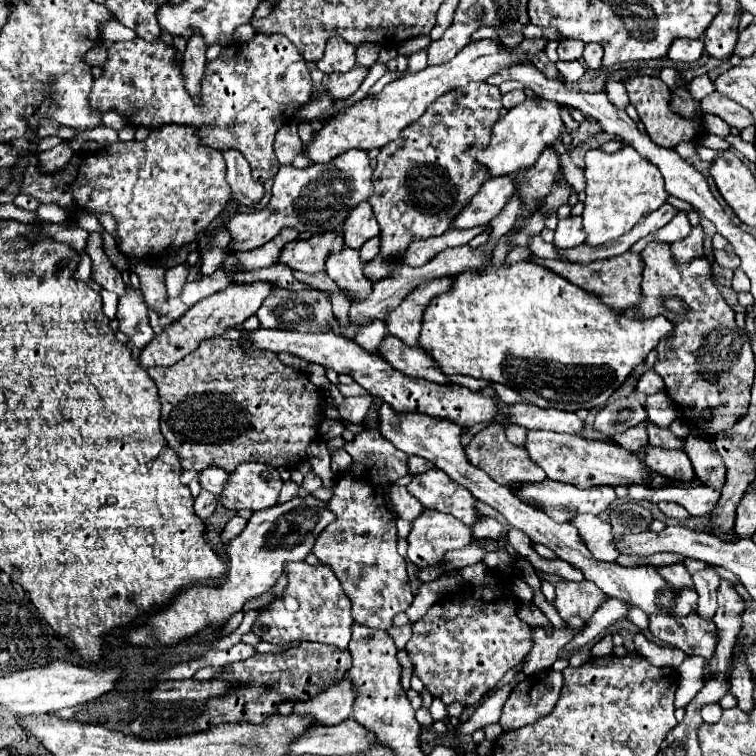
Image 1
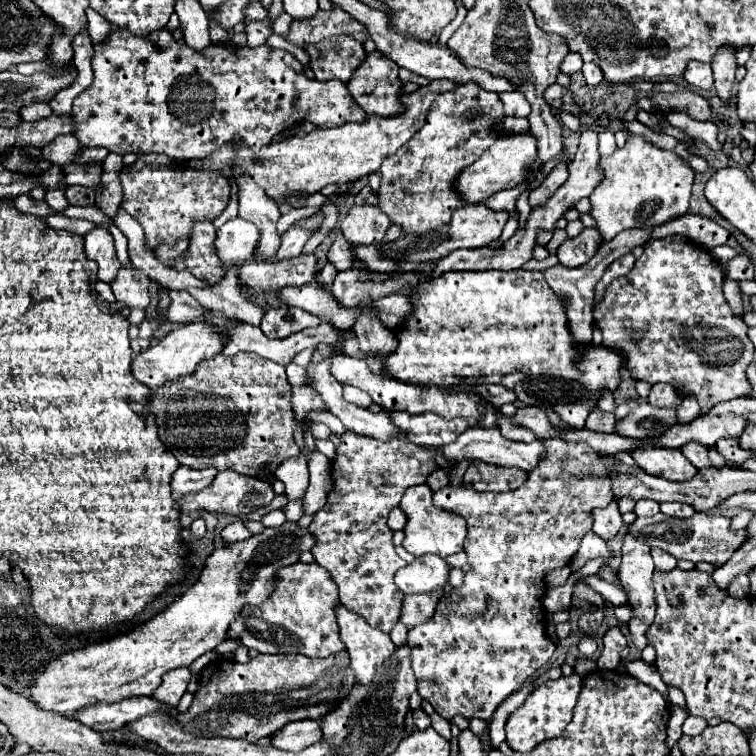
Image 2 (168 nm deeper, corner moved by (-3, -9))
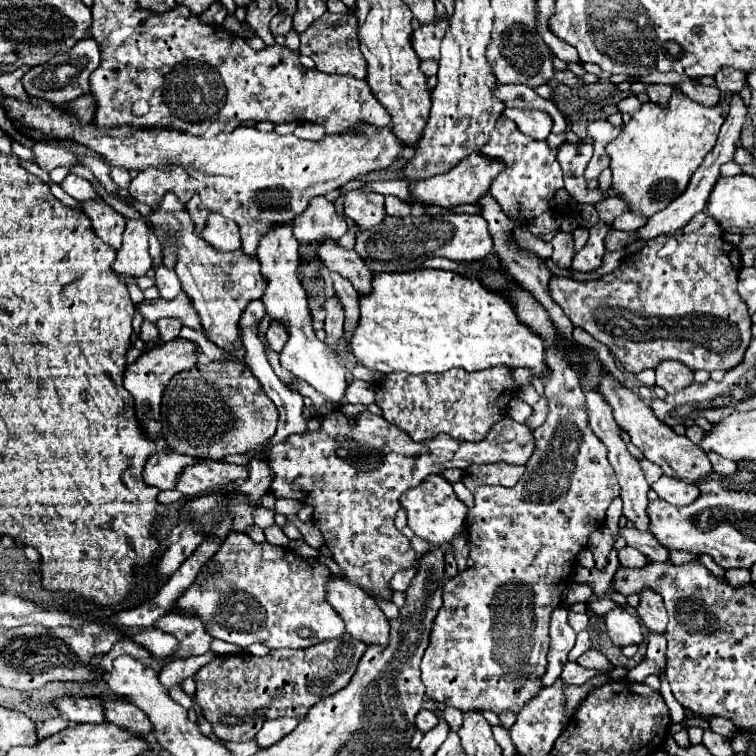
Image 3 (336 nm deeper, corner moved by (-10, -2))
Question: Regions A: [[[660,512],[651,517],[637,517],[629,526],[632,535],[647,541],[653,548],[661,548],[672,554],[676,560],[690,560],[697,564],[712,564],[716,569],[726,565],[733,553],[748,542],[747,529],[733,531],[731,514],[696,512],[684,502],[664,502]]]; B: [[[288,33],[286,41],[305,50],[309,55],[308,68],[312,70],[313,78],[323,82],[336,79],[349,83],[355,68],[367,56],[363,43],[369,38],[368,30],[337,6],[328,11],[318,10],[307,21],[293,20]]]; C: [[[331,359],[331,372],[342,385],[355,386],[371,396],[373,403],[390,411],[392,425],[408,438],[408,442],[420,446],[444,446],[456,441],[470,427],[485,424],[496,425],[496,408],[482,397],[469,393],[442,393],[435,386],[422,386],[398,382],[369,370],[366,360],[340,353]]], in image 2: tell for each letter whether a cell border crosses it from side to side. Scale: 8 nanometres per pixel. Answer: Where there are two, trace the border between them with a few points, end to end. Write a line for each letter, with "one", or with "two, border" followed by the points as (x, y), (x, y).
A: two, border (660, 510), (662, 513), (680, 518), (688, 517), (695, 510)
B: two, border (362, 43), (349, 35), (339, 34), (317, 42), (308, 42), (302, 47)
C: two, border (390, 411), (406, 410), (413, 414), (429, 410), (444, 418), (463, 417), (470, 426)

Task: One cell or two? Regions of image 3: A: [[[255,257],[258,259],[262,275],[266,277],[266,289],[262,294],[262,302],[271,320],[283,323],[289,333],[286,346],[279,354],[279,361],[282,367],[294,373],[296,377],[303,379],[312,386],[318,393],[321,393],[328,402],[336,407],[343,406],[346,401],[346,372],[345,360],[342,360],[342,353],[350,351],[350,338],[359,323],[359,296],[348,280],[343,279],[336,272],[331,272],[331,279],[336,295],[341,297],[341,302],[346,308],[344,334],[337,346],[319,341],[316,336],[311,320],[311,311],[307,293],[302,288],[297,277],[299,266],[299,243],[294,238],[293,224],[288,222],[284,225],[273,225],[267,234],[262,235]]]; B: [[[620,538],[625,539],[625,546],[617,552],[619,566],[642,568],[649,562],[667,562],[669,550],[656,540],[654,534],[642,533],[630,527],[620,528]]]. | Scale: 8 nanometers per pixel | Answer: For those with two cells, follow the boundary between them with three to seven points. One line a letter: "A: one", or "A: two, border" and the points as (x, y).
A: one
B: two, border (625, 546), (637, 548), (649, 561)

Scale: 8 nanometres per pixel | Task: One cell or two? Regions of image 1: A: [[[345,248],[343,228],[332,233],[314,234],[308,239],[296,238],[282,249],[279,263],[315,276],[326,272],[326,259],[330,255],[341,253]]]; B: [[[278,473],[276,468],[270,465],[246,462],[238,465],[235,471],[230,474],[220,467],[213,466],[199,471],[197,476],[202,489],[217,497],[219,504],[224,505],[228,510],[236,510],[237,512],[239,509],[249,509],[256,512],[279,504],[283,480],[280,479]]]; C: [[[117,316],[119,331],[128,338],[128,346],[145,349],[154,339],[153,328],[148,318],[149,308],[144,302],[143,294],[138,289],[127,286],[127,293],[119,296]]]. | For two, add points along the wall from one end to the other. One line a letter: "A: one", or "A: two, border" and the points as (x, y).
A: one
B: two, border (230, 474), (227, 478), (226, 487), (217, 498)
C: one

